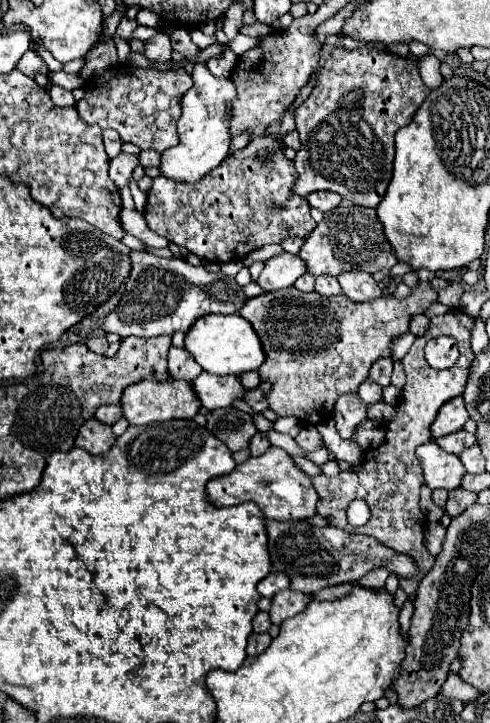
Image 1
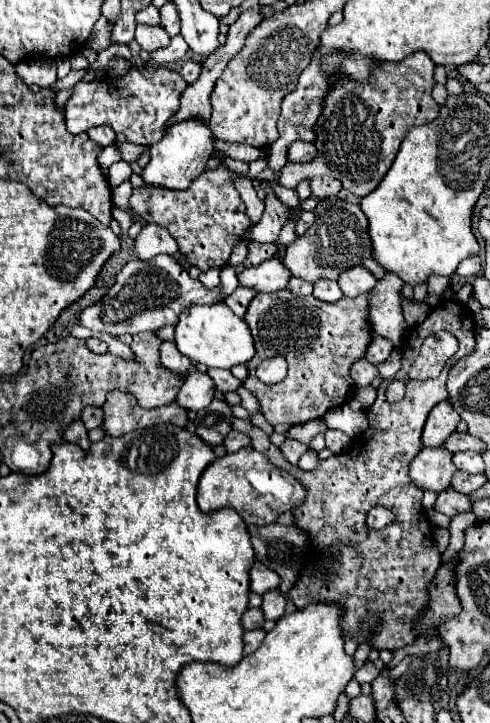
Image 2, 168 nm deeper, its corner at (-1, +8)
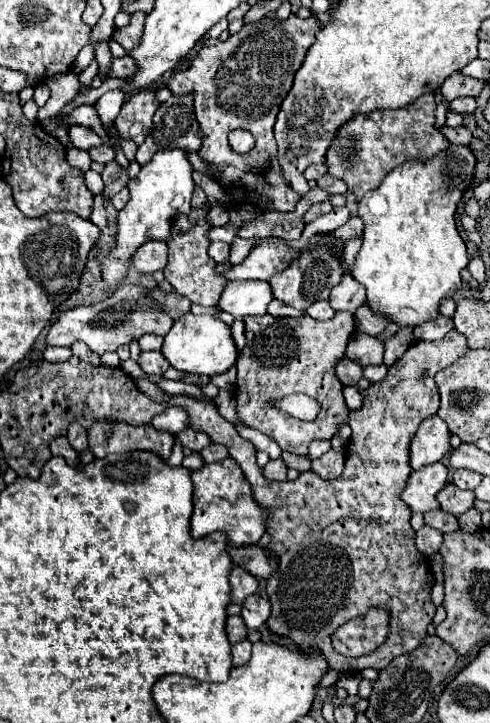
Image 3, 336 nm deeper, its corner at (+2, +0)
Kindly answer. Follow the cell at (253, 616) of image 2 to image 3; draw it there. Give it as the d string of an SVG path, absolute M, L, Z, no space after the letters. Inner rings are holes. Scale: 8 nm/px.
M235 615L235 617L227 617L225 631L227 631L227 637L229 637L231 643L239 643L241 639L247 637L247 627L245 627L243 619L239 619L239 615Z

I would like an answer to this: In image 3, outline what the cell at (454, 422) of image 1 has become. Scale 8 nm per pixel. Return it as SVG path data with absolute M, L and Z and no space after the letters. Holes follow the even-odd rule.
M433 415L425 419L409 445L409 465L413 471L425 467L427 463L441 461L449 451L449 429L441 417Z

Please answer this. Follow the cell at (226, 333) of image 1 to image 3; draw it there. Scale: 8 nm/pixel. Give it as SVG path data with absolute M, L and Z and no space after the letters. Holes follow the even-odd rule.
M187 313L175 319L171 331L163 339L165 341L163 341L161 353L169 361L169 365L175 367L177 371L211 377L217 373L225 373L237 361L237 349L231 339L231 329L223 321L213 319L209 315L197 317L193 313Z

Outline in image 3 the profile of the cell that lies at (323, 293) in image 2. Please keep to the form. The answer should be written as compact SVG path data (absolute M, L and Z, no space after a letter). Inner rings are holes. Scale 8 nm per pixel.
M315 301L311 307L309 307L309 311L305 311L309 317L313 317L313 319L317 319L317 321L327 321L327 319L331 319L333 315L335 315L335 311L329 307L329 303L327 301Z

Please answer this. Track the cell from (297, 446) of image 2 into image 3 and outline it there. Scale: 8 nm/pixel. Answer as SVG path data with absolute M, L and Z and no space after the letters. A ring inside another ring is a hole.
M275 459L263 467L263 473L265 473L265 479L269 479L269 481L285 481L287 479L287 465L281 459Z

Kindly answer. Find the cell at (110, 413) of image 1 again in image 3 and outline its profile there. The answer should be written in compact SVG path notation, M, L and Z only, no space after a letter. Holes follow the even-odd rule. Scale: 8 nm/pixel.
M71 423L69 425L69 431L67 431L67 439L69 439L69 445L81 453L87 449L87 429L81 427L79 423Z

